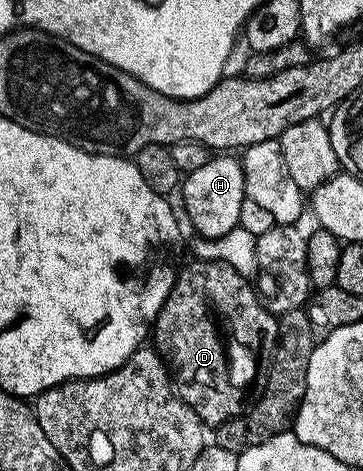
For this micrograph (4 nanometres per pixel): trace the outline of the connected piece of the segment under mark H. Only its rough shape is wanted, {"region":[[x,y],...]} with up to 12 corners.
{"region":[[214,155],[182,181],[202,238],[238,227],[243,163]]}

